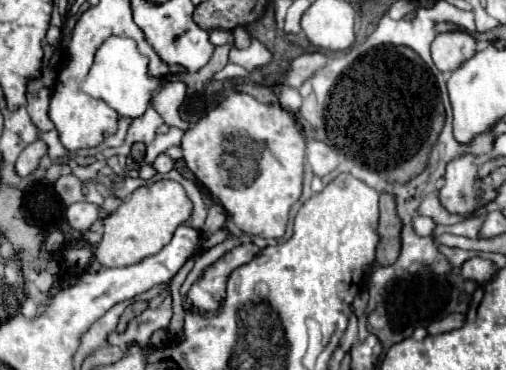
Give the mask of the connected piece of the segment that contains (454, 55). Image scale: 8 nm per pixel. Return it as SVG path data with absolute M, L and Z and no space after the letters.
M466 31L440 33L432 41L432 61L442 73L458 69L464 61L474 57L476 41Z

